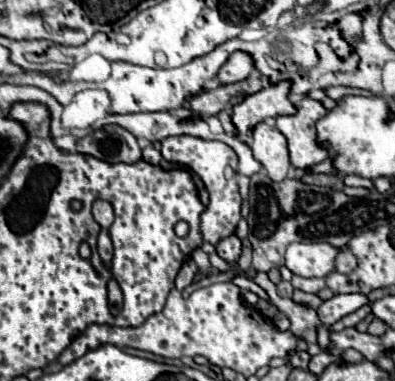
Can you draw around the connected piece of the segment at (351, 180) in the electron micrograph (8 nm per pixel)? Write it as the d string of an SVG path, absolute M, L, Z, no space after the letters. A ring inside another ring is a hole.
M350 174L344 177L344 184L350 187L363 187L371 189L374 187L374 183L370 179L366 179L355 174Z

